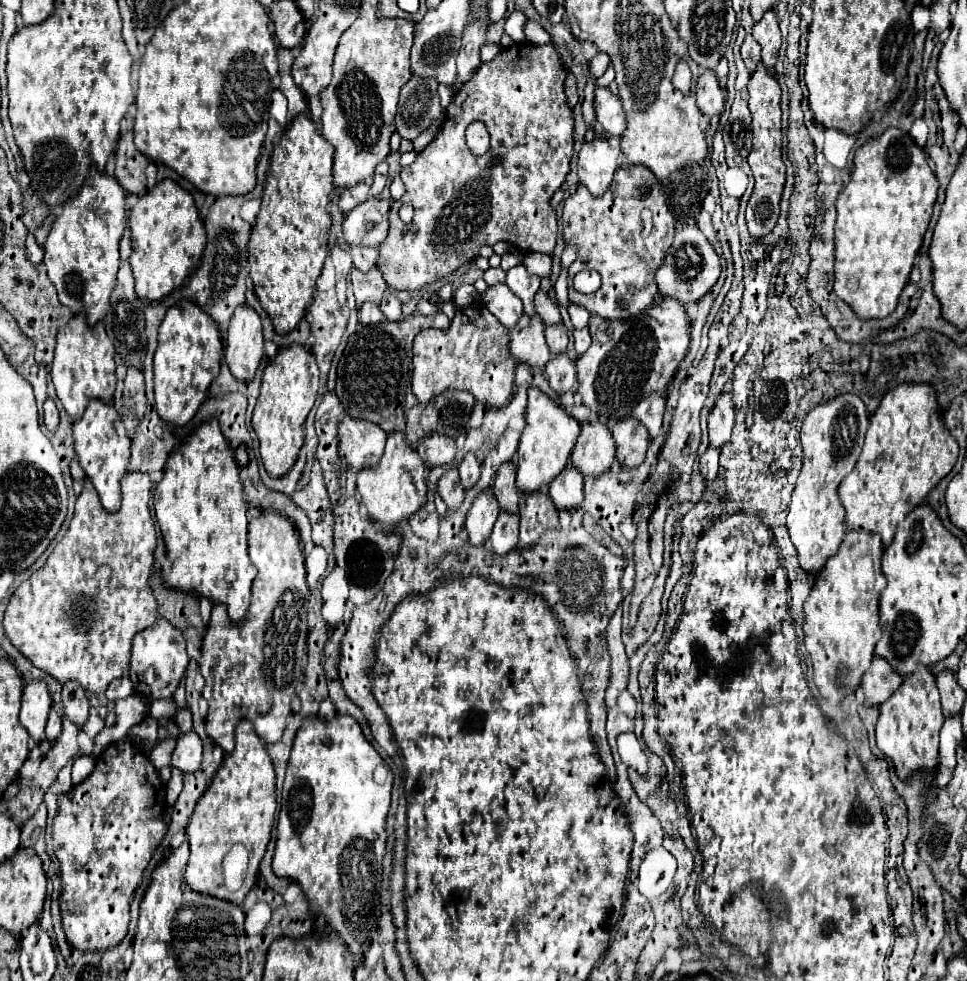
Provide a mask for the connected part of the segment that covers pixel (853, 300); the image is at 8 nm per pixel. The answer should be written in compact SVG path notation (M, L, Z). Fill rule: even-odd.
M886 128L884 134L870 138L856 150L854 170L850 182L836 200L836 264L834 264L834 292L860 316L860 318L886 318L894 312L898 296L910 280L910 270L918 248L922 246L924 232L930 224L932 206L936 202L938 178L928 164L928 156L912 136L900 128Z

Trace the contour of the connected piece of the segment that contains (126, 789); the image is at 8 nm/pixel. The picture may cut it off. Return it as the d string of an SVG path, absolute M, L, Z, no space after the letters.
M124 740L112 742L98 758L94 772L78 786L74 786L68 794L64 794L60 798L60 808L58 808L58 816L54 818L54 852L60 860L60 880L62 880L62 894L60 894L60 910L62 910L62 924L64 924L64 932L66 932L66 940L70 942L72 948L80 950L80 952L106 952L114 946L118 946L122 942L122 938L128 932L128 912L130 912L130 896L134 894L138 882L142 880L142 872L148 866L152 852L156 850L156 846L162 842L164 834L166 834L166 826L162 822L162 812L164 812L164 796L166 796L166 786L160 782L160 776L156 772L156 768L152 766L152 762L144 756L144 752Z

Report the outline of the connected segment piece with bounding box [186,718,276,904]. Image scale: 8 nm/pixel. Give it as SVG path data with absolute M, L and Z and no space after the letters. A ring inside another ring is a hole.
M242 718L236 724L234 742L236 742L234 750L224 756L224 762L218 768L210 788L198 800L194 814L190 818L190 824L188 824L190 860L186 866L186 884L192 890L198 890L202 894L210 894L214 898L242 904L244 896L250 892L250 888L256 882L258 866L270 840L274 814L276 814L276 774L274 774L272 760L266 752L266 746L256 736L250 720ZM234 844L244 844L250 852L246 880L236 892L224 888L222 874L220 874L222 858Z

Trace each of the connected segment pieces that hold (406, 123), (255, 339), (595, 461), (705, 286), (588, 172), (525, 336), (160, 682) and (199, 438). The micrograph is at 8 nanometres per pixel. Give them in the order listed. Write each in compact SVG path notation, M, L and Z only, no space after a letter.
M410 78L400 90L396 112L396 132L404 140L416 140L434 120L444 116L434 78Z
M248 304L236 306L228 326L224 360L238 380L248 382L254 378L254 372L264 354L262 342L262 320L256 310Z
M602 422L584 424L578 446L572 454L572 466L584 478L598 478L614 464L614 440Z
M692 218L676 224L676 236L674 242L666 254L666 260L662 268L656 274L658 292L662 298L676 298L682 306L700 302L716 284L720 274L720 260L714 254L712 246L706 242L704 234L698 230L696 222Z
M594 138L584 144L578 154L578 178L594 198L604 196L612 184L612 176L618 166L620 148L612 148L606 138Z
M522 316L516 328L510 332L510 358L516 364L526 364L530 368L544 370L550 360L550 350L544 340L542 320Z
M160 618L150 630L144 630L136 634L132 644L132 660L130 660L130 680L134 684L134 690L140 694L146 694L150 698L172 698L174 690L178 688L186 666L188 666L188 654L184 648L184 640L178 628L174 628L170 622Z
M208 420L186 438L174 452L170 452L162 480L154 490L154 512L166 544L165 563L158 565L163 582L182 588L192 594L202 594L214 602L226 604L234 622L240 622L250 604L250 586L254 580L254 566L248 558L248 502L244 500L242 482L238 478L238 464L234 454L220 432L218 422Z

